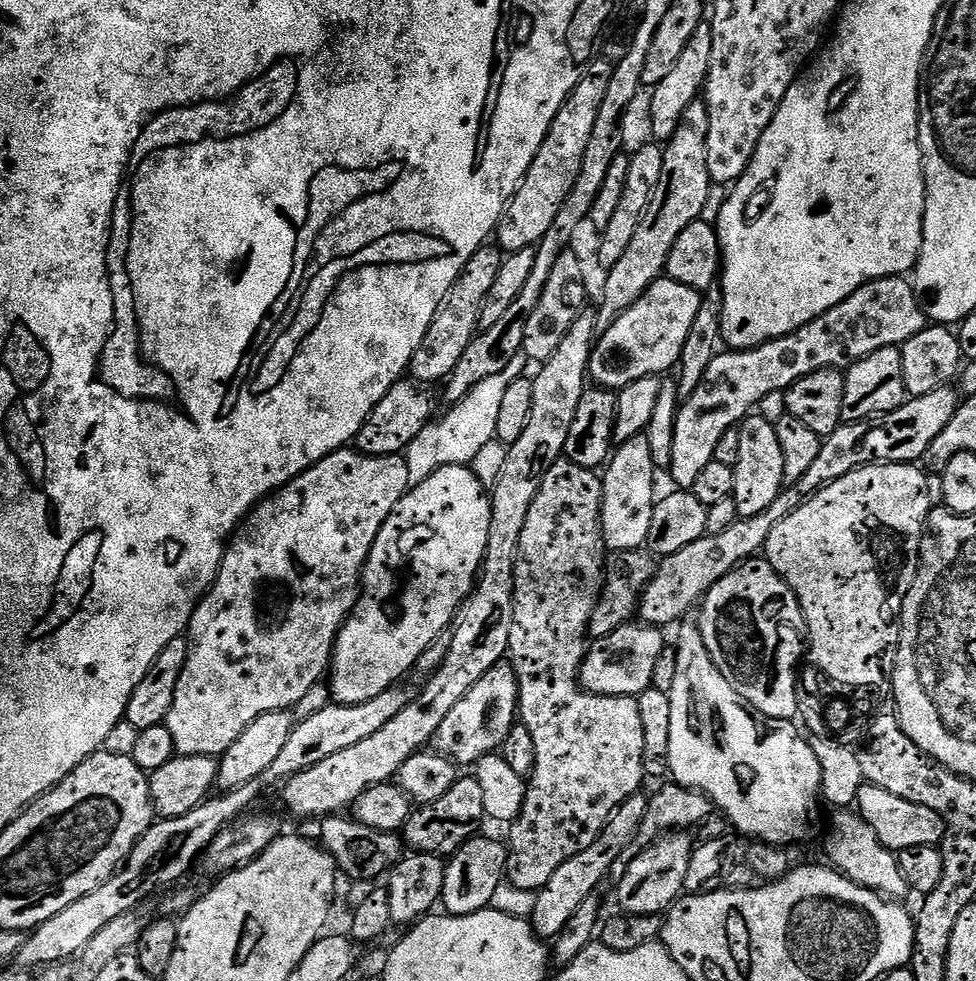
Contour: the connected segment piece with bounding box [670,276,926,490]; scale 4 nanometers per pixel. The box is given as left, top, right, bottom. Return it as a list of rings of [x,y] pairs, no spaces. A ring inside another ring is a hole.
[[[887,276],[881,280],[871,280],[864,284],[850,298],[838,302],[826,314],[822,314],[814,322],[794,330],[777,340],[766,342],[757,348],[741,348],[724,350],[706,366],[706,375],[698,382],[698,390],[688,400],[681,403],[676,413],[676,429],[674,430],[674,450],[672,451],[672,467],[670,475],[677,489],[690,490],[698,478],[699,472],[716,459],[718,442],[726,430],[737,427],[745,416],[749,415],[766,398],[766,394],[787,392],[788,387],[798,378],[806,378],[806,374],[814,374],[818,370],[839,368],[847,370],[862,358],[874,354],[874,350],[903,346],[907,340],[914,338],[926,326],[924,311],[916,297],[916,291],[904,276]]]

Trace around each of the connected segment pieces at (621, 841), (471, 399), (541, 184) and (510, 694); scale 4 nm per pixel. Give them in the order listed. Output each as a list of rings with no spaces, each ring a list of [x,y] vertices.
[[[647,795],[631,796],[613,814],[612,819],[602,830],[602,834],[598,834],[594,846],[586,846],[586,850],[582,850],[582,854],[574,854],[574,858],[570,858],[570,862],[565,862],[551,876],[550,882],[546,882],[546,886],[536,893],[536,905],[530,923],[537,936],[555,938],[566,926],[566,922],[570,922],[570,918],[574,918],[578,906],[582,906],[582,902],[586,902],[586,898],[597,895],[596,887],[604,879],[609,879],[614,862],[622,854],[622,850],[626,850],[626,846],[630,846],[635,841],[638,826],[642,826],[642,818],[646,818],[647,805]]]
[[[521,354],[515,356],[506,366],[506,370],[498,370],[498,374],[490,374],[486,382],[478,382],[457,403],[447,409],[448,413],[444,417],[433,419],[427,424],[410,442],[410,446],[403,453],[408,471],[409,485],[421,484],[434,474],[434,470],[454,466],[455,464],[471,465],[472,459],[482,446],[491,440],[496,439],[496,427],[498,426],[498,409],[502,407],[502,397],[506,395],[506,389],[510,387],[510,382],[521,379],[525,375],[524,367],[529,367],[530,361],[527,356]]]
[[[611,59],[589,60],[574,90],[570,90],[558,114],[554,114],[554,122],[550,122],[550,130],[538,154],[534,154],[534,162],[530,162],[530,170],[526,170],[524,181],[516,187],[516,193],[496,226],[494,240],[501,253],[535,248],[546,230],[554,226],[554,218],[558,218],[558,210],[562,210],[566,194],[574,190],[574,182],[578,182],[578,174],[582,174],[582,158],[586,155],[586,146],[590,146],[590,133],[594,130],[598,109],[602,106],[602,98],[606,98],[615,69],[616,65]]]
[[[501,662],[494,665],[446,714],[442,726],[438,726],[434,737],[435,751],[441,752],[457,766],[475,766],[483,756],[499,753],[503,749],[510,730],[518,723],[518,709],[520,707],[520,680],[516,677],[516,670],[511,663]]]

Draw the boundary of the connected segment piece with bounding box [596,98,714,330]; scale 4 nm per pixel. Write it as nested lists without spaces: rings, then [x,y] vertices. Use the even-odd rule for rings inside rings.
[[[698,98],[682,114],[678,130],[666,141],[662,178],[650,198],[650,206],[638,222],[634,239],[618,262],[607,269],[604,289],[600,292],[600,308],[596,312],[596,327],[609,328],[615,320],[634,302],[638,302],[648,291],[649,286],[665,275],[670,258],[670,249],[678,242],[678,234],[690,226],[690,222],[701,219],[703,207],[714,189],[710,170],[706,162],[706,134],[710,132],[710,114],[703,99]]]

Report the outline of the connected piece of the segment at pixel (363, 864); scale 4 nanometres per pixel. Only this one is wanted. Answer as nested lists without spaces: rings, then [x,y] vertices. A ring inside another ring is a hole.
[[[344,814],[308,818],[301,824],[304,825],[298,828],[299,835],[303,836],[306,840],[311,840],[313,844],[323,848],[324,851],[329,852],[334,858],[337,869],[339,869],[343,875],[345,872],[346,875],[353,876],[356,880],[372,880],[368,882],[379,881],[376,879],[378,879],[380,875],[383,877],[385,874],[391,873],[392,869],[400,863],[406,852],[406,845],[397,833],[383,832],[382,830],[374,830],[370,826],[362,826],[362,822],[358,822],[355,818],[349,818]]]

